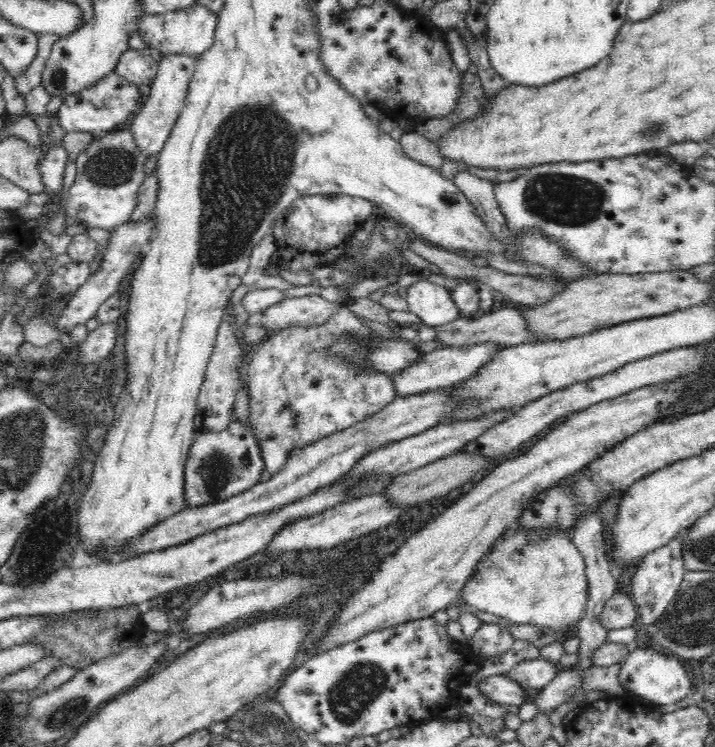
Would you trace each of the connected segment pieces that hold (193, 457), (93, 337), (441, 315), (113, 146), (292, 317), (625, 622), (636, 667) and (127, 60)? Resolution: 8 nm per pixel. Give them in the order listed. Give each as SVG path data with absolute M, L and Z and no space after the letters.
M232 419L224 431L196 435L185 466L185 501L200 506L226 500L256 486L265 469L262 449L254 435L254 427Z
M106 322L89 332L85 341L79 344L79 354L75 358L80 368L104 360L114 350L117 327L116 322Z
M426 279L407 288L407 303L409 312L420 317L421 322L429 327L448 324L460 314L450 289Z
M132 130L99 134L75 160L77 176L66 202L68 224L110 231L128 222L136 206L140 186L147 176L144 172L147 159L148 156L138 151Z
M312 294L307 296L292 296L292 298L284 298L278 304L270 306L262 312L251 314L248 318L248 325L261 326L267 330L284 330L290 326L320 326L324 324L332 314L336 314L339 308L338 302L330 302L319 295Z
M617 592L606 602L601 615L601 624L608 631L628 628L632 627L638 616L633 598Z
M636 646L621 666L619 683L624 690L637 694L640 701L646 700L652 705L676 704L692 692L692 680L688 677L682 660L675 656L662 655L652 649Z
M128 49L118 59L115 71L132 83L151 85L159 70L159 63L138 49Z

